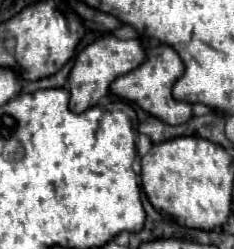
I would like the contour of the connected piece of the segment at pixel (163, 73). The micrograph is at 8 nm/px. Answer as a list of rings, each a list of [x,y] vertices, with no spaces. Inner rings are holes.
[[[159,44],[159,46],[153,46],[153,48],[147,50],[147,62],[145,64],[141,64],[139,68],[135,68],[133,72],[129,72],[125,76],[119,76],[111,84],[111,92],[125,98],[125,100],[131,100],[131,102],[139,104],[143,110],[157,116],[165,124],[173,124],[173,126],[183,124],[185,120],[191,118],[193,106],[187,104],[187,102],[177,102],[171,96],[171,88],[173,88],[177,76],[181,76],[181,74],[183,74],[183,62],[177,56],[177,52],[167,44]]]

